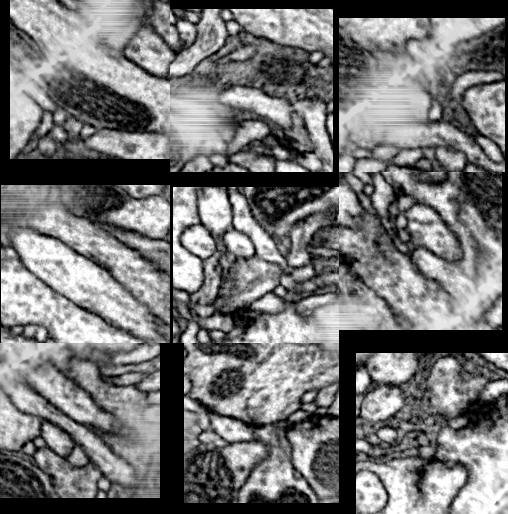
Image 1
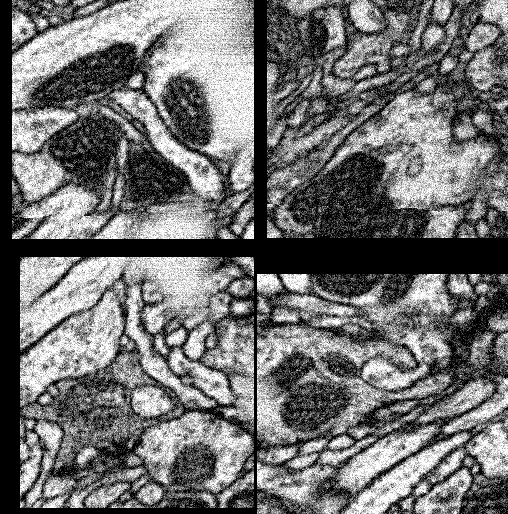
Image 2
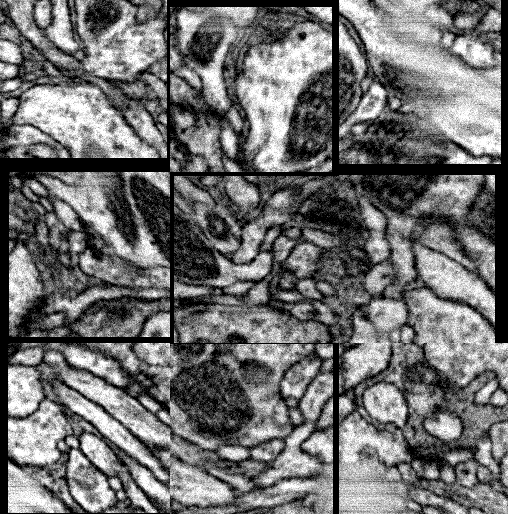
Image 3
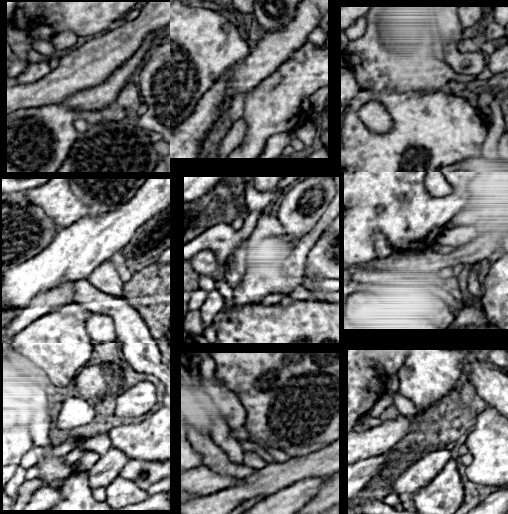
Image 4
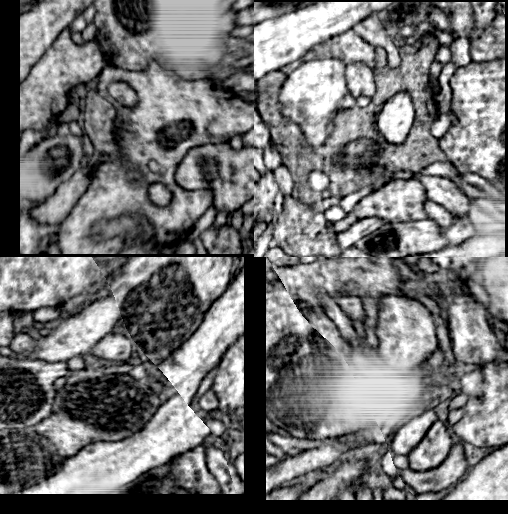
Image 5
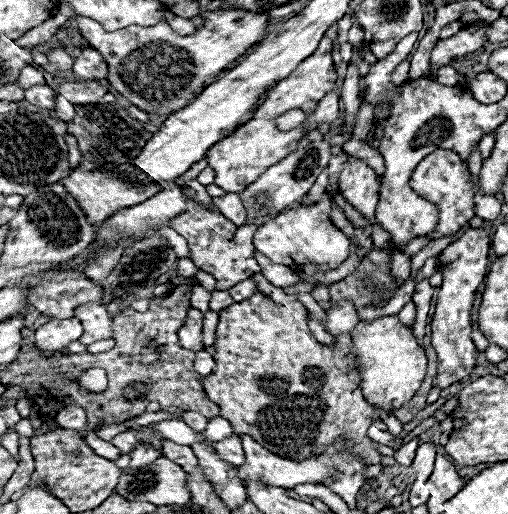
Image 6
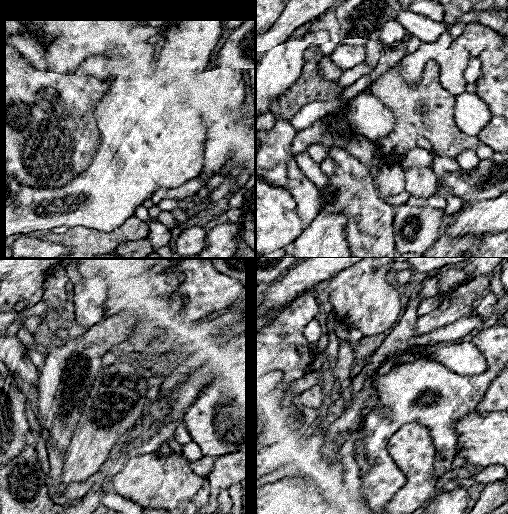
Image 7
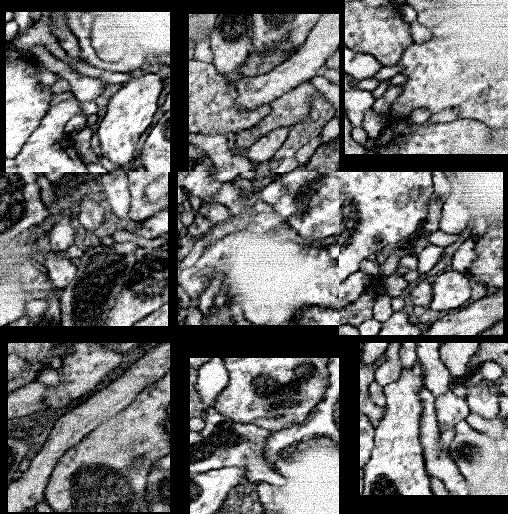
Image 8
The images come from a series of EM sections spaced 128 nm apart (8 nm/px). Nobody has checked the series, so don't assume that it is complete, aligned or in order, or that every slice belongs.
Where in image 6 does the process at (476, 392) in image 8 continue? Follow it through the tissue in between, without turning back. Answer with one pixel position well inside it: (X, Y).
(144, 455)

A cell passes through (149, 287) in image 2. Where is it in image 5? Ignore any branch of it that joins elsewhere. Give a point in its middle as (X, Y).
(373, 31)

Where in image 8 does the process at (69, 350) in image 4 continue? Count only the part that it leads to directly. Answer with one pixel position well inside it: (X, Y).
(262, 151)

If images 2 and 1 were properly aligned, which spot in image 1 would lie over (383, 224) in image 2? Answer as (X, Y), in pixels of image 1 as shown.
(491, 227)

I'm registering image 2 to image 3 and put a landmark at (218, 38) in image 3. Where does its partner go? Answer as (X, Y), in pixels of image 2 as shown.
(304, 26)

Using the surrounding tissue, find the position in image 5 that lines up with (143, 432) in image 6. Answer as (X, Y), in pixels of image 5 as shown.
(375, 195)

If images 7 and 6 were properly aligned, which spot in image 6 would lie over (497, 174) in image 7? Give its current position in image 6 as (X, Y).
(222, 443)

